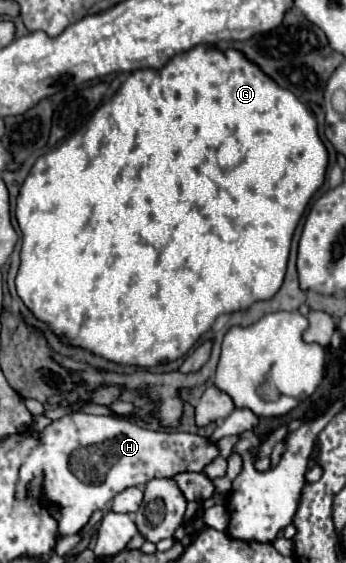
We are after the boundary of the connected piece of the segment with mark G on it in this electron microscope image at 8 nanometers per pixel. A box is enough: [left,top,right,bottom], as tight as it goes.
[16,46,328,368]

